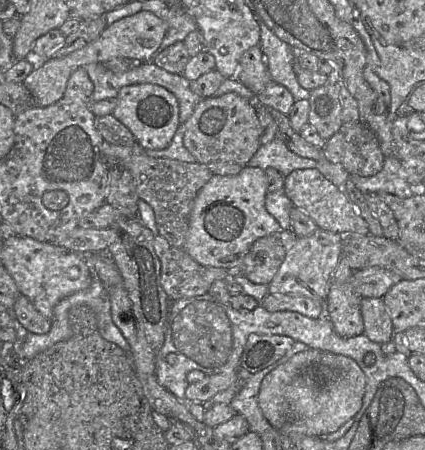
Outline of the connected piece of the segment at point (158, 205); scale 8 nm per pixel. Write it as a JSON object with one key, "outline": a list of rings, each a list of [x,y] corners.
{"outline":[[[103,142],[102,156],[107,165],[108,163],[121,163],[129,171],[139,199],[147,202],[154,210],[158,234],[172,246],[183,248],[193,202],[213,173],[198,162],[187,163],[168,158],[151,157],[139,144],[121,146]]]}

